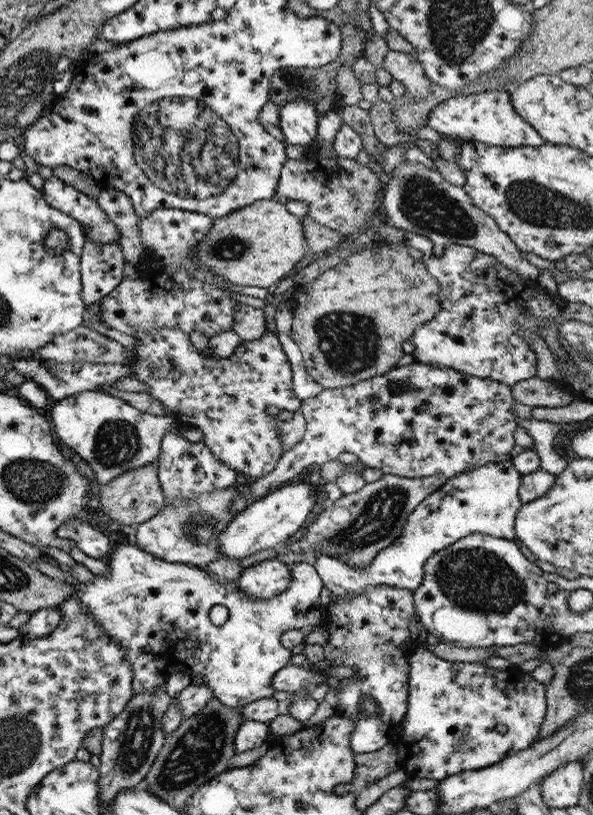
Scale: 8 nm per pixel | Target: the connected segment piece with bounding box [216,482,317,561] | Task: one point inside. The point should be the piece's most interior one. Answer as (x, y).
(263, 525)

